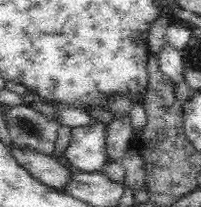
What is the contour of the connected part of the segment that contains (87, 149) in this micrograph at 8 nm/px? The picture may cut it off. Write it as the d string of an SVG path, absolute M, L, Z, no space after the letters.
M93 118L90 124L71 128L71 141L65 149L64 162L73 165L81 172L99 172L106 161L106 125Z

